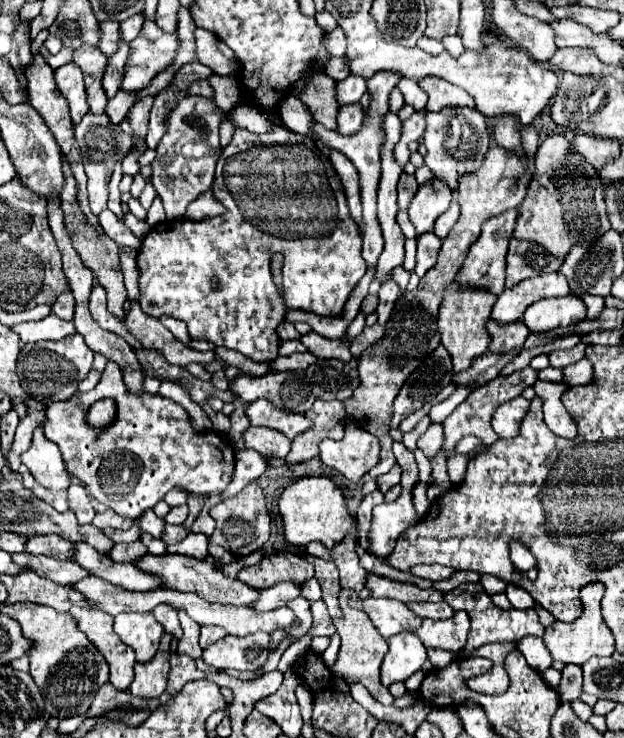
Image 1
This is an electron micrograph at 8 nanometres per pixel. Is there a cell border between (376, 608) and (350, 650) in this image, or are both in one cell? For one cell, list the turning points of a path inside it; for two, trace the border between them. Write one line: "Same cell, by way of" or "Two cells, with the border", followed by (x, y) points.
Two cells, with the border (358, 599), (350, 602), (350, 604), (365, 611), (375, 629), (387, 640)

